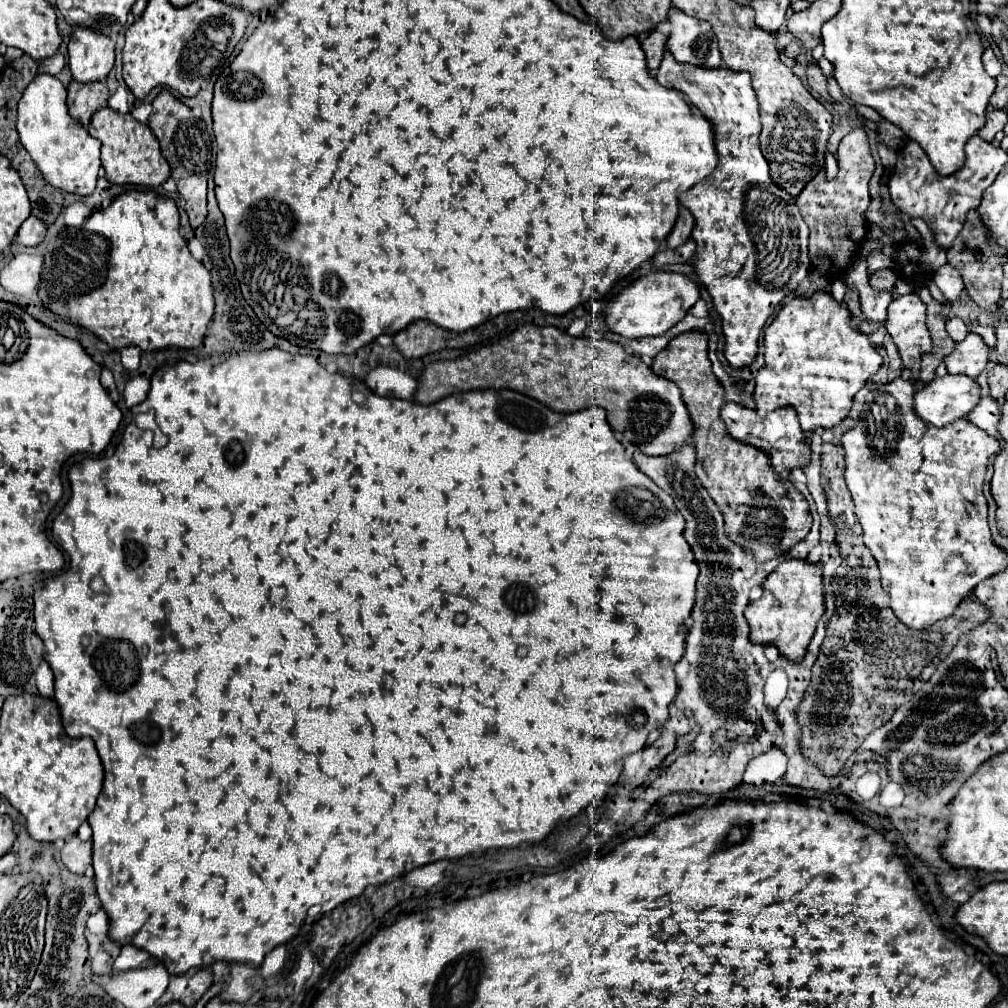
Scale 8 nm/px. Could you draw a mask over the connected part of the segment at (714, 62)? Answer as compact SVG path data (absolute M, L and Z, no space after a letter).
M674 8L668 14L668 24L670 36L666 46L678 62L690 62L708 68L722 66L722 56L710 22L702 22Z

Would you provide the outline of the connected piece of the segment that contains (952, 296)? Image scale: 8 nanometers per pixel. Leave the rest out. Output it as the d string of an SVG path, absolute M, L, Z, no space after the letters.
M944 264L936 274L934 274L934 282L936 286L942 290L944 298L948 302L958 302L960 300L960 294L964 290L964 284L962 284L962 278L960 274L950 266L950 264Z

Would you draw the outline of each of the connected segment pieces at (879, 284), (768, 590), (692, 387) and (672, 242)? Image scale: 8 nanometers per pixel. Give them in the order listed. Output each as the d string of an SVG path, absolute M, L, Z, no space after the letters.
M888 268L870 274L870 286L874 290L894 290L894 284L896 284L896 274Z
M790 558L784 560L764 582L764 594L760 600L748 604L744 616L750 624L750 640L756 644L776 644L780 654L790 660L804 656L816 624L826 612L822 564Z
M700 330L680 334L654 358L652 370L658 376L676 382L682 390L682 400L694 422L692 444L706 472L706 482L702 484L724 514L726 534L738 546L752 550L758 562L780 556L798 540L802 540L812 526L812 514L806 498L790 480L774 474L770 456L764 450L746 446L744 442L738 442L726 434L726 426L720 418L726 392L720 380L714 376L708 360L708 334Z
M682 206L682 208L680 208L680 214L678 214L678 220L676 220L676 226L674 226L674 230L670 232L670 236L666 238L666 246L668 246L668 248L678 248L678 246L682 246L682 244L690 238L692 230L694 230L694 216L690 214L690 210L686 210L686 208Z

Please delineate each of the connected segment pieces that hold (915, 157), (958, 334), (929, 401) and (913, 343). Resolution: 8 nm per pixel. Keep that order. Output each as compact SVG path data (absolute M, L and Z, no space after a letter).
M978 134L968 140L966 150L968 152L964 166L950 176L940 176L930 164L926 152L914 140L908 140L898 150L894 182L888 186L894 206L910 218L922 218L928 228L936 234L936 244L944 250L952 246L954 238L962 230L966 212L970 208L978 208L982 192L996 180L998 172L1006 164L1006 152L1000 146L994 146L992 142L982 140Z
M950 318L950 320L946 320L946 330L948 330L950 338L956 340L956 342L964 340L966 334L968 334L968 328L966 328L966 324L964 324L962 318Z
M946 374L944 378L934 378L932 382L926 384L926 388L918 390L914 396L914 410L916 414L924 420L930 422L932 426L948 426L950 422L964 418L974 406L980 402L980 384L974 378L966 378L966 374Z
M916 292L894 298L888 306L888 320L884 326L902 354L904 368L912 368L912 380L916 380L920 356L932 350L932 338L926 330L926 304Z

